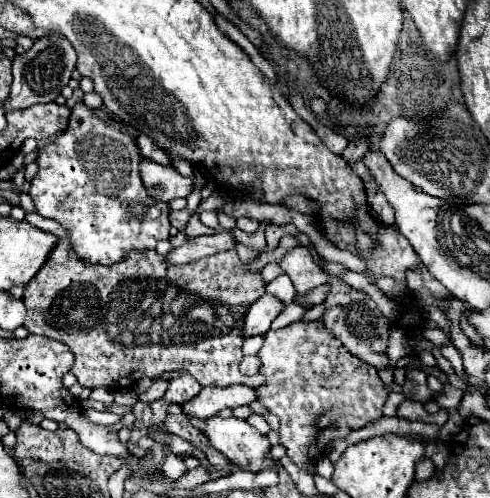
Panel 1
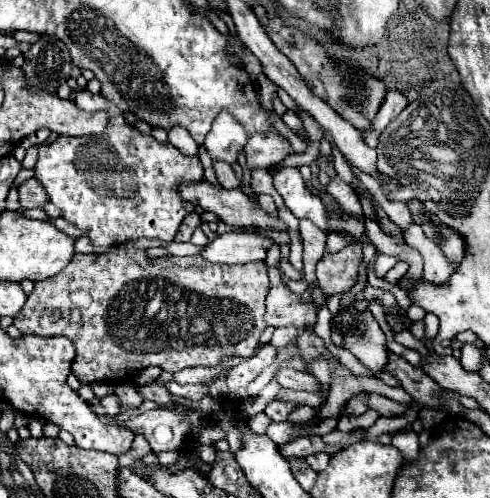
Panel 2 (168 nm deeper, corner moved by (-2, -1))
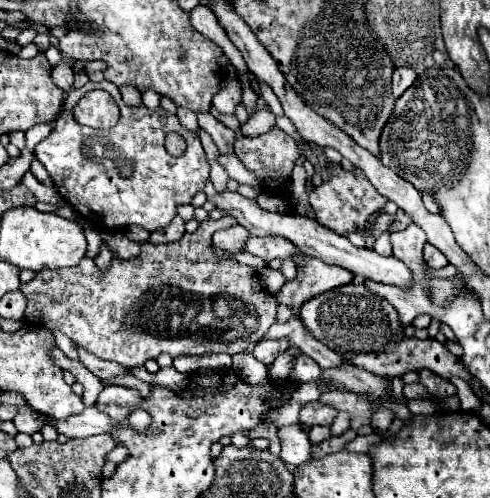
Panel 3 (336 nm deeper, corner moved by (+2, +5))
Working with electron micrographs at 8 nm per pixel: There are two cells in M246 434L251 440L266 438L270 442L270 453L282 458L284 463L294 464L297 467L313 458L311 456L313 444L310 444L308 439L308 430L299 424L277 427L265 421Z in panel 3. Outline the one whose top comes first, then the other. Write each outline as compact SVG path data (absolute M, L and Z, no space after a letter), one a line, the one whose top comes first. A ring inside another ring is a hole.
M266 421L261 422L261 424L254 428L253 430L247 431L246 434L249 436L249 438L256 439L256 438L263 438L268 440L269 443L269 451L272 453L273 456L280 456L280 439L277 436L278 435L278 429L279 427L273 426L271 424L268 424Z
M299 424L281 426L278 429L280 439L280 456L283 462L301 466L308 459L312 459L311 449L313 444L310 444L308 439L308 430Z

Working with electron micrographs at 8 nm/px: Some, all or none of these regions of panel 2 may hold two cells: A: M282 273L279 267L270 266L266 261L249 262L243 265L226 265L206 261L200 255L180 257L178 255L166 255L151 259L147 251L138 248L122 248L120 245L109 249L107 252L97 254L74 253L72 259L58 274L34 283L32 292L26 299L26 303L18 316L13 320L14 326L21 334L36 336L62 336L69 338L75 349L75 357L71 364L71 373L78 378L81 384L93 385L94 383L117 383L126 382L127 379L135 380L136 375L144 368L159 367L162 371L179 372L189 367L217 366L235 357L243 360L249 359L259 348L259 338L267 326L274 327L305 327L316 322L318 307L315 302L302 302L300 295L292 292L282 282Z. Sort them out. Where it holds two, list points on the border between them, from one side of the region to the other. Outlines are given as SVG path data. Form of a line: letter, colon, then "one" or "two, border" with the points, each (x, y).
A: two, border (268, 264), (266, 270), (269, 285), (264, 299), (263, 314), (264, 322), (267, 325)

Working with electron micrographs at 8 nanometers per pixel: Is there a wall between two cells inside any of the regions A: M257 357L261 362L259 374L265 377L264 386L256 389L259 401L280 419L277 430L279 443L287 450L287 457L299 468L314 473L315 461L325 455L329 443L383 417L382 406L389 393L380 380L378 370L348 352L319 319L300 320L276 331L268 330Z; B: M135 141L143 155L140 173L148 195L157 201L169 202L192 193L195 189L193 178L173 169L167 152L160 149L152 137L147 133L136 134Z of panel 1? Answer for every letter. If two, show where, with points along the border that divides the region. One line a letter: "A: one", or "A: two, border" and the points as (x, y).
A: one
B: two, border (143, 158), (145, 157), (154, 162), (172, 167)

